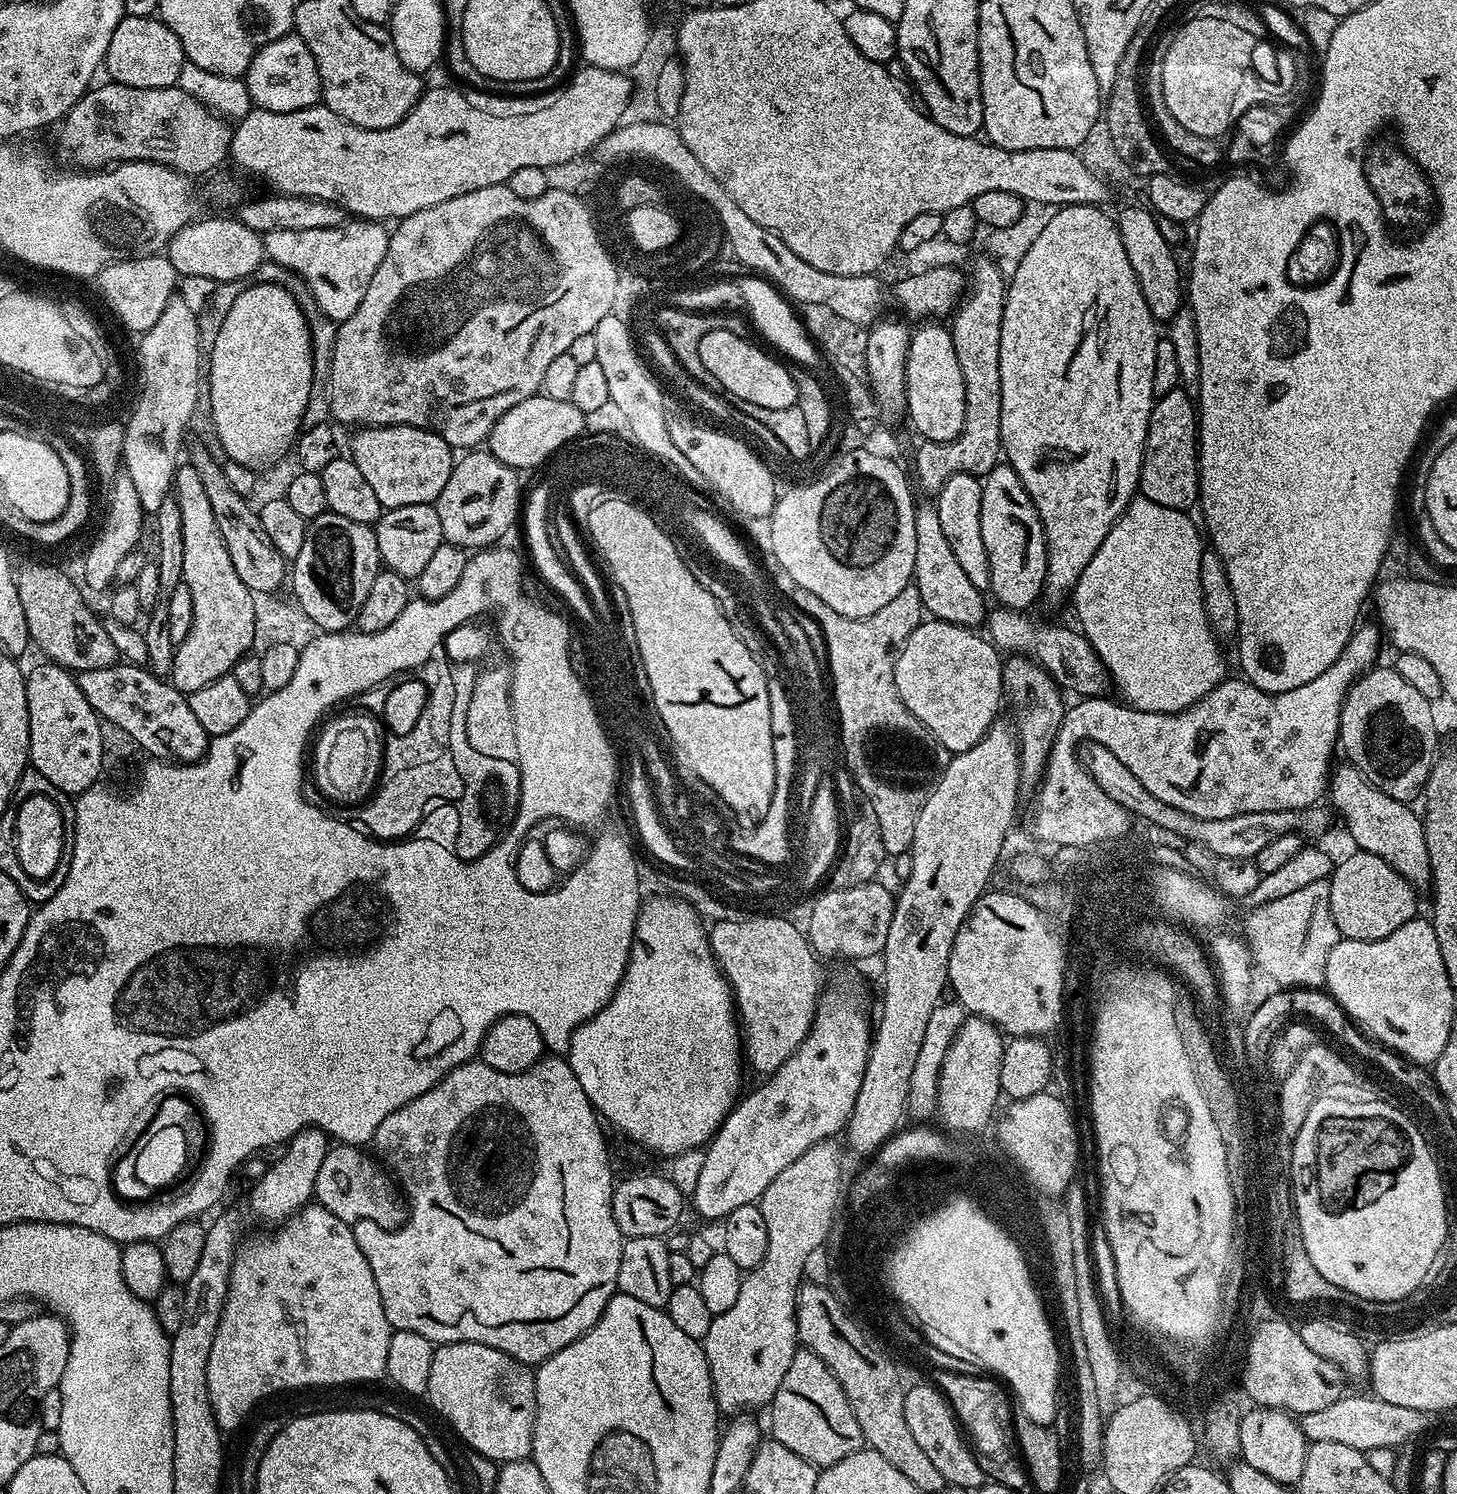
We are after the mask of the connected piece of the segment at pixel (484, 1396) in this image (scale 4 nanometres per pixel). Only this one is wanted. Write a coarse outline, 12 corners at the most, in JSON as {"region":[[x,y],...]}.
{"region":[[478,1342],[436,1348],[426,1400],[473,1452],[527,1460],[536,1378]]}

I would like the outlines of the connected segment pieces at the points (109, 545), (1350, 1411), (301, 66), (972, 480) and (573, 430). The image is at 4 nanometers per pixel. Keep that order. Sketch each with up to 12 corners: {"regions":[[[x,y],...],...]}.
{"regions":[[[120,474],[84,556],[83,587],[107,593],[137,551],[146,513]],[[1372,1394],[1300,1416],[1309,1443],[1396,1448],[1430,1420]],[[295,34],[262,46],[242,79],[253,105],[321,103],[310,46]],[[968,472],[935,493],[938,522],[962,571],[990,582],[982,483]],[[537,394],[496,420],[486,448],[536,468],[585,431],[571,399]]]}

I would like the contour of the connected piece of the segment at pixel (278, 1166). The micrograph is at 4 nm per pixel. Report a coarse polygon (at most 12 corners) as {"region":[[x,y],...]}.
{"region":[[303,1128],[252,1188],[271,1226],[313,1199],[330,1138]]}

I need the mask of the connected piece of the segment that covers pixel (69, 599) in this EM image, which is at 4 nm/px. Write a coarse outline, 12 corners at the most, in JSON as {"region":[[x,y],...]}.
{"region":[[52,564],[19,565],[31,643],[73,674],[117,663],[85,593]]}

